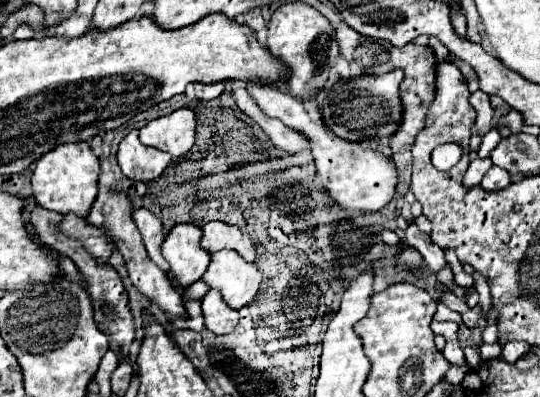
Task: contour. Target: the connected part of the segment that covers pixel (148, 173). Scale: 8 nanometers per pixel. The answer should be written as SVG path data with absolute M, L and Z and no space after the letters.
M130 131L118 145L118 165L132 181L150 181L162 175L170 163L170 153L146 147L138 141L138 131Z

